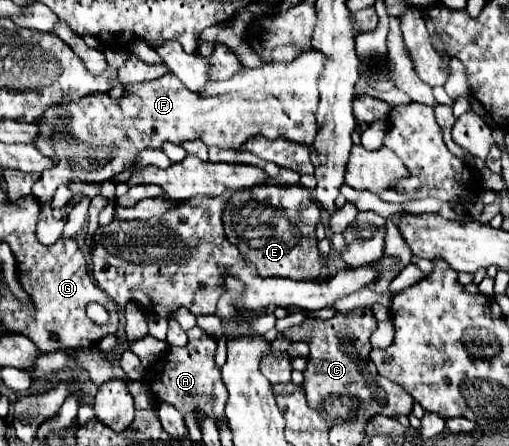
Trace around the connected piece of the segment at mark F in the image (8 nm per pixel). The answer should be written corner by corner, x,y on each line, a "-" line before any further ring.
309,50
291,63
269,62
255,70
243,68
239,74
235,74
229,80
209,82
207,88
201,92
191,92
189,88
183,86
183,82
179,82
179,78
175,78
175,74
169,72
157,80
131,86
131,116
143,128
143,138
151,148
161,148
165,140
179,144
183,140
195,140
195,138
201,138
207,146
239,148
247,138
257,134
263,134
265,138
271,138
271,140
287,138
299,144
313,144
317,135
315,115
319,104
317,80
325,62
327,58
323,58
319,50

